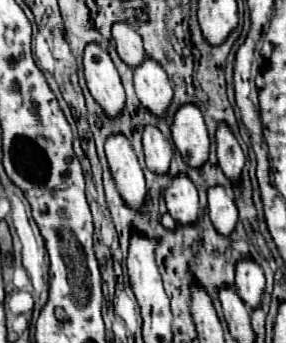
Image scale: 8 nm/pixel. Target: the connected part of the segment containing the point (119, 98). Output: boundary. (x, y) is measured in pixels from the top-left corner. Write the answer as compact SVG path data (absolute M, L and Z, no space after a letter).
M97 42L85 46L83 72L91 96L101 104L105 114L119 116L125 106L125 90L109 52L105 52Z

